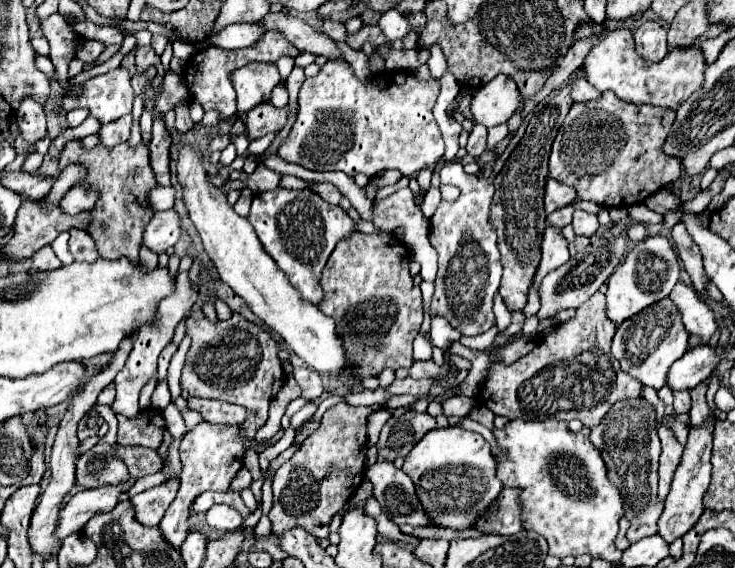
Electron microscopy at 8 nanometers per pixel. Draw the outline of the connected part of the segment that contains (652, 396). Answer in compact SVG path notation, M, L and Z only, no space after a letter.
M643 386L642 388L642 394L643 397L649 402L650 404L653 404L653 406L656 409L657 412L657 420L660 421L660 423L663 423L662 420L662 411L664 411L664 402L661 401L657 395L657 391L651 387Z

